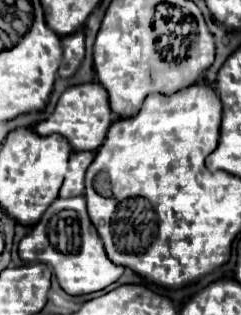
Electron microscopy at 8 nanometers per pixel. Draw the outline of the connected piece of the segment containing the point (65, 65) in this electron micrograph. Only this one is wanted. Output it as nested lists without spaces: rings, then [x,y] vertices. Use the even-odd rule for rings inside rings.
[[[79,30],[75,34],[63,36],[61,44],[63,44],[63,62],[59,68],[59,76],[69,78],[77,72],[79,64],[85,58],[85,34]]]

